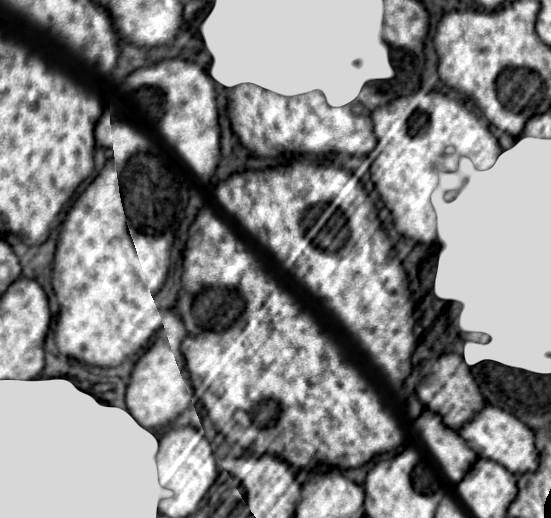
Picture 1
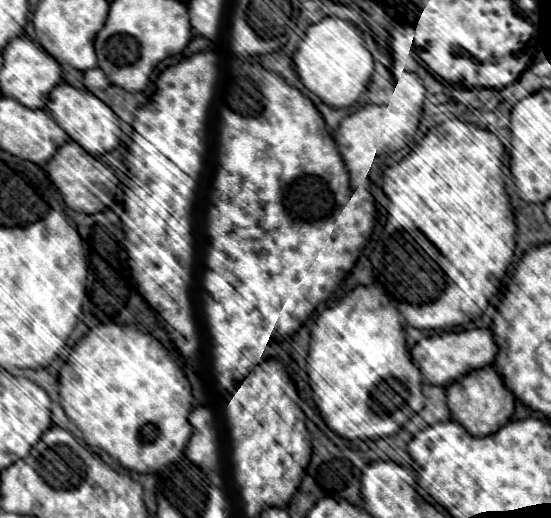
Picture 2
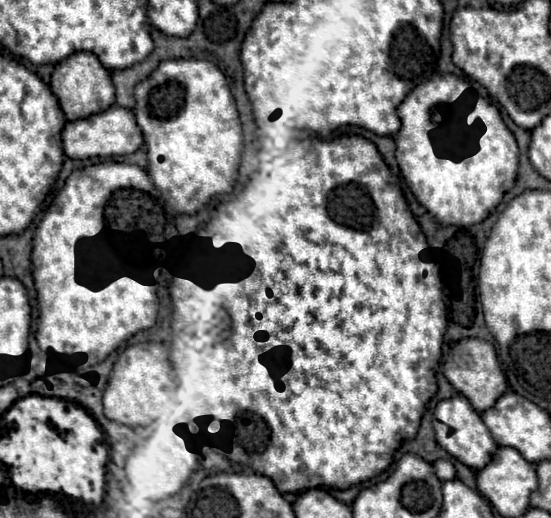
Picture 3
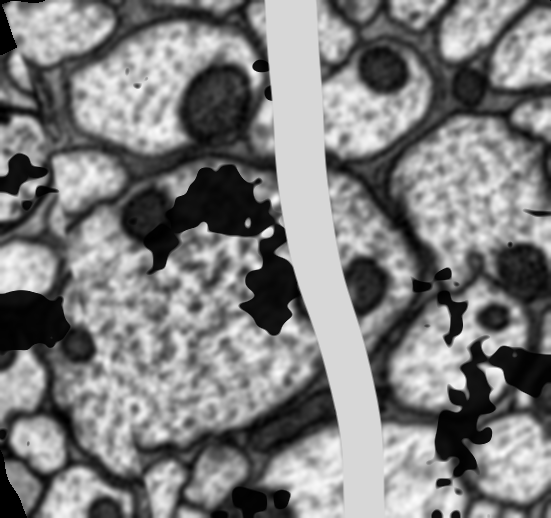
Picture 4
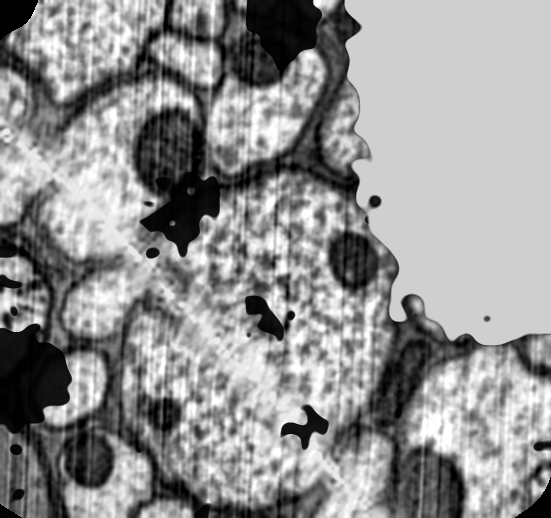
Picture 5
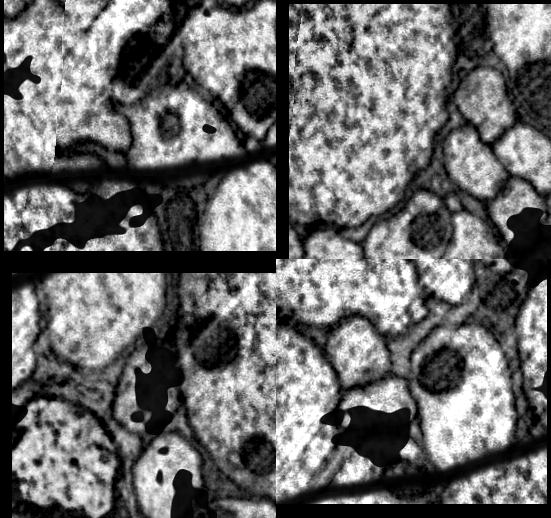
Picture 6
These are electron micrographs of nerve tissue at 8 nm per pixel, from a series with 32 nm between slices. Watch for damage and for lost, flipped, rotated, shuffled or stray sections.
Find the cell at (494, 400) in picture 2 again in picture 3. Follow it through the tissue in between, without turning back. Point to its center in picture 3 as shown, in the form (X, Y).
(81, 84)

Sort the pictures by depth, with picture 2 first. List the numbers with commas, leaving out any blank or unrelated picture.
2, 3, 6, 4, 1, 5

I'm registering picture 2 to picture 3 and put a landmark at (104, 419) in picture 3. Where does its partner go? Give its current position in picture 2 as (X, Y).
(419, 72)

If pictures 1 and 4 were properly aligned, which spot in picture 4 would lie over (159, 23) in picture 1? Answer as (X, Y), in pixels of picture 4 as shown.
(454, 47)

